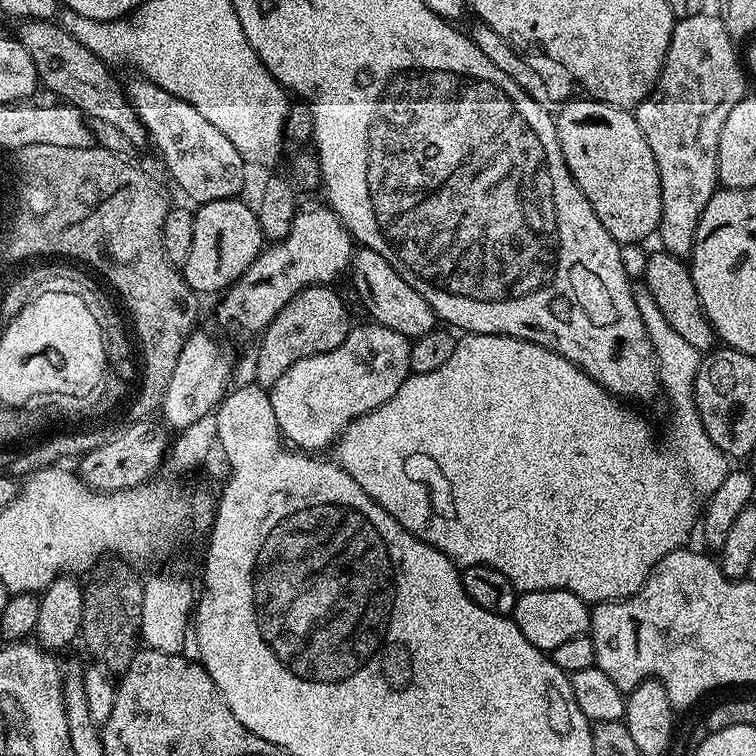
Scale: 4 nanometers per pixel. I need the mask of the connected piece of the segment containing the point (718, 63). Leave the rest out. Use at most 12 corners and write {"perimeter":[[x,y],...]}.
{"perimeter":[[719,15],[673,23],[634,109],[662,194],[659,247],[691,257],[746,68]]}

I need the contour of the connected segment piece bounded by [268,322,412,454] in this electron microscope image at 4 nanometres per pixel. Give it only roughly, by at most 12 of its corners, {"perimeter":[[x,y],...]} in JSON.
{"perimeter":[[355,325],[272,384],[280,435],[308,454],[394,398],[409,337]]}

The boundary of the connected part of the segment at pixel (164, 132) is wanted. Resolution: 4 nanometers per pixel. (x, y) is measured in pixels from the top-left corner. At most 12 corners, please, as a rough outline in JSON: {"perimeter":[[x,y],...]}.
{"perimeter":[[154,82],[126,84],[172,180],[193,200],[241,195],[234,142]]}

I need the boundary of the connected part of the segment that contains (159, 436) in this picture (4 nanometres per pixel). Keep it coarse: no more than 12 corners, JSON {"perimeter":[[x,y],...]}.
{"perimeter":[[132,424],[81,455],[96,492],[149,483],[170,451],[169,429]]}

